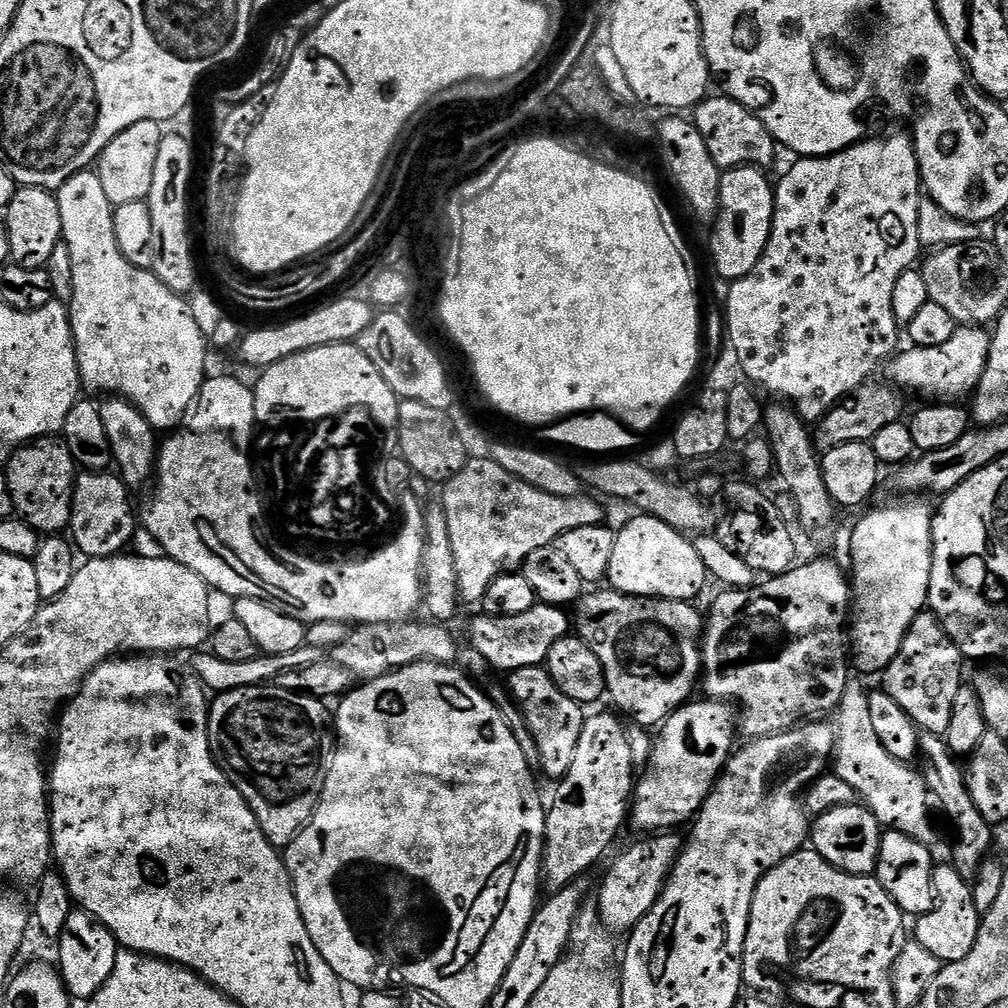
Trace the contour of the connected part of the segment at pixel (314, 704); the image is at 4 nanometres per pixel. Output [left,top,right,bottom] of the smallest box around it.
[208,686,330,850]

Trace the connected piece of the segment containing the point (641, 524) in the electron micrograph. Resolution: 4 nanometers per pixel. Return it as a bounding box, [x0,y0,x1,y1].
[607,515,710,601]

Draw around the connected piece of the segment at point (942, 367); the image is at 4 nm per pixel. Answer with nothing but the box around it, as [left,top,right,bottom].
[890,326,990,402]

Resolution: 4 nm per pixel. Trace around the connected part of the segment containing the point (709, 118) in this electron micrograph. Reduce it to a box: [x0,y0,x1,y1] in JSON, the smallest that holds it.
[694,94,778,170]

